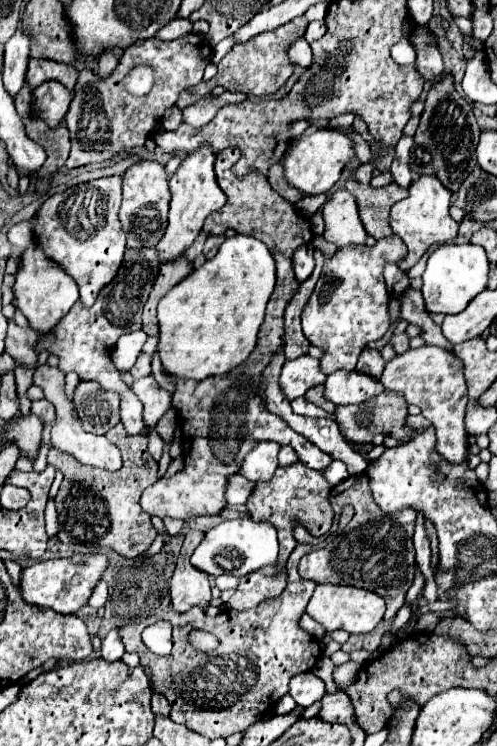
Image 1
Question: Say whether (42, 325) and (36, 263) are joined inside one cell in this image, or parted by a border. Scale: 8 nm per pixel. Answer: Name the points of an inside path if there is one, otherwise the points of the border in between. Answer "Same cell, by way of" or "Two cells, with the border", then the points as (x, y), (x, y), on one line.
Same cell, by way of (34, 293)

